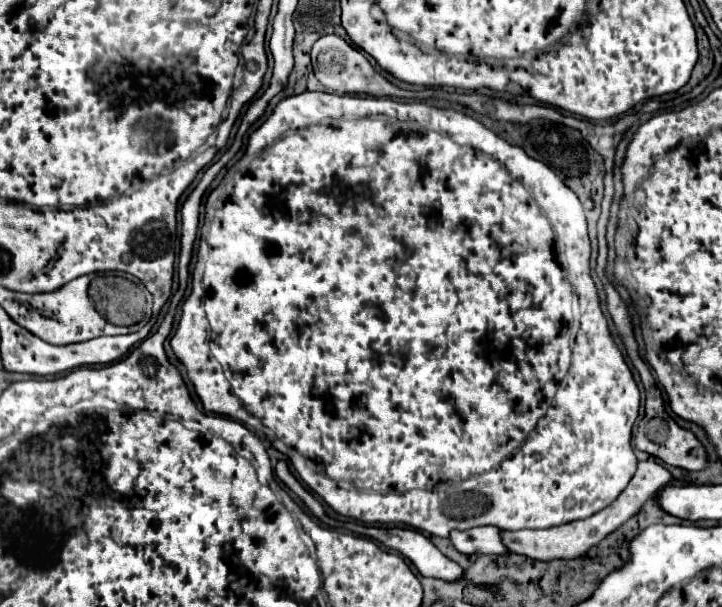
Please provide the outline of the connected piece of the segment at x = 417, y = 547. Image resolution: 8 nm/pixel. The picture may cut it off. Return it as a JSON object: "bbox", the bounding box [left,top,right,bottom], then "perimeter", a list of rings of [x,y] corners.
{"bbox":[340,522,464,582],"perimeter":[[[346,522],[340,526],[354,534],[374,538],[374,540],[382,542],[386,548],[398,550],[404,558],[408,558],[418,568],[418,572],[422,576],[442,578],[446,582],[452,582],[464,574],[464,570],[456,562],[446,558],[426,536],[422,536],[416,530],[398,528],[398,526],[376,528],[376,526],[362,526],[356,522]]]}

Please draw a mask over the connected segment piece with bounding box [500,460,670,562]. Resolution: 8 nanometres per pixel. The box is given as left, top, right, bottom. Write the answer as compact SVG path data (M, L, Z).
M646 460L646 462L638 462L636 474L632 476L630 484L624 488L624 492L620 492L620 496L604 510L596 512L596 516L584 518L584 520L576 520L576 522L568 522L556 528L546 528L546 530L516 530L516 532L500 532L504 546L508 548L508 552L514 554L522 554L528 556L532 560L556 560L556 558L564 558L564 560L572 560L582 556L584 552L588 552L588 548L592 548L594 544L598 544L604 536L608 536L608 532L616 530L622 522L626 522L628 518L632 518L640 506L650 500L654 496L654 492L658 488L662 488L664 484L670 482L670 472L654 462L654 460Z

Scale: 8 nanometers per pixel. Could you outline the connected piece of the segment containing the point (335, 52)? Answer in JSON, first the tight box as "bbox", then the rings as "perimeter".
{"bbox":[312,36,400,96],"perimeter":[[[324,36],[312,48],[312,66],[316,78],[336,94],[370,94],[370,96],[400,96],[398,86],[374,70],[362,52],[352,48],[340,36]]]}

